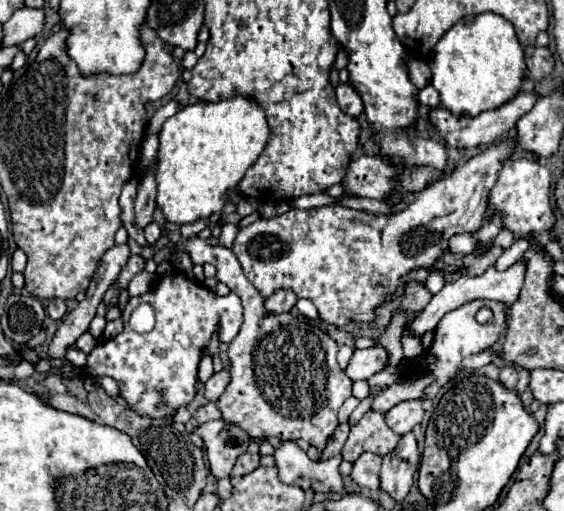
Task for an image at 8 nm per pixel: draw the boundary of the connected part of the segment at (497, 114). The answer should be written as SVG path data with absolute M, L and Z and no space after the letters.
M532 90L532 92L520 92L518 96L514 96L512 100L508 100L506 104L502 104L500 108L496 110L490 110L490 112L482 112L480 116L474 116L474 118L468 118L468 116L454 116L450 110L446 108L436 108L428 114L430 122L438 128L440 136L446 140L446 144L450 146L458 146L458 148L472 148L472 146L480 146L480 144L494 144L498 142L500 138L504 138L510 130L516 128L518 120L528 114L534 104L538 100L538 94Z

